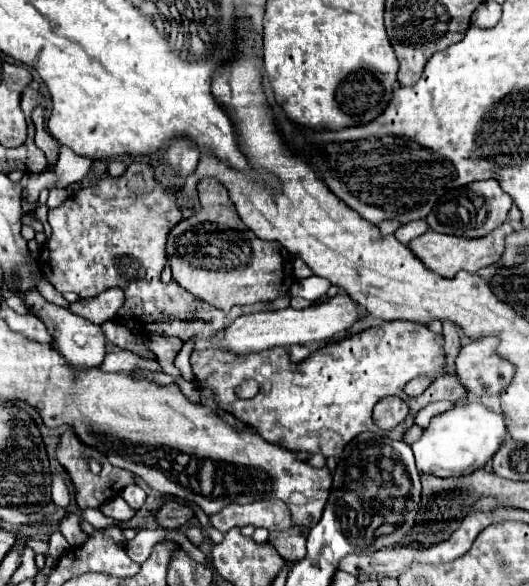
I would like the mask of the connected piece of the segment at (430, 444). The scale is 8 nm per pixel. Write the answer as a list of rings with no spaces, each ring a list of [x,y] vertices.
[[[481,403],[455,405],[453,409],[433,417],[431,425],[423,431],[423,437],[411,445],[419,473],[435,477],[457,477],[473,473],[487,465],[487,461],[499,451],[507,437],[507,419],[503,413],[495,413]]]

